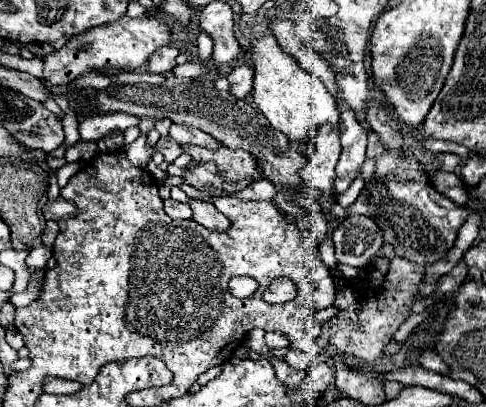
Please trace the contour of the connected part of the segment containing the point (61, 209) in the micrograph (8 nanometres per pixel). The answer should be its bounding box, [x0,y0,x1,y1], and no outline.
[43,196,77,220]

